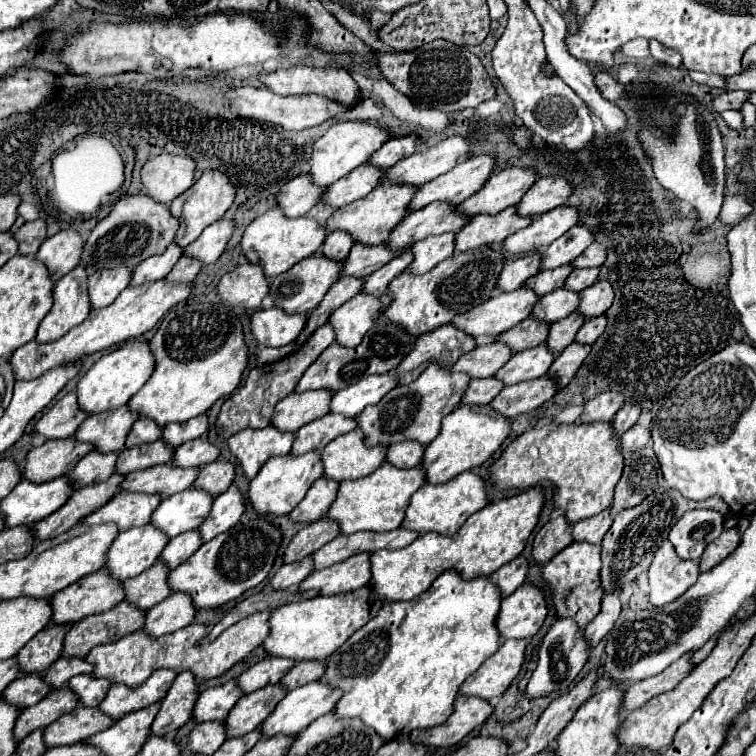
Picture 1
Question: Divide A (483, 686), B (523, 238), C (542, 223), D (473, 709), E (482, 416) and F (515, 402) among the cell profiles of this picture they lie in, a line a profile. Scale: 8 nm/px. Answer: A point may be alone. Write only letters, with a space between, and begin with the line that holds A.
A
B C
D
E
F

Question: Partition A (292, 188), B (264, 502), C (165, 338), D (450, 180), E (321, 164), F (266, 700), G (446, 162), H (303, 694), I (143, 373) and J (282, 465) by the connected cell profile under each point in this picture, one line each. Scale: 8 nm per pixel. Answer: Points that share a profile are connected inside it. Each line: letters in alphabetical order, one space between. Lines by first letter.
A
B J
C
D
E
F
G
H
I

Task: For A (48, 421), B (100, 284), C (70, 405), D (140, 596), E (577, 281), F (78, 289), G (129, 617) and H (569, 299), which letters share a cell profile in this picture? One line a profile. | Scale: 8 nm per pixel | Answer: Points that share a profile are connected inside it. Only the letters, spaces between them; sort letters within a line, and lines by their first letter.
A C
B
D
E
F
G
H

